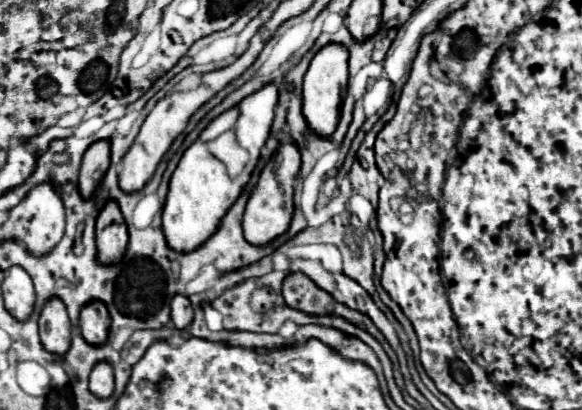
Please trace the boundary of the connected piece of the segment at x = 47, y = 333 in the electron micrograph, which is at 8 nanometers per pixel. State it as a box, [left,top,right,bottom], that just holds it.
[40,297,72,353]

